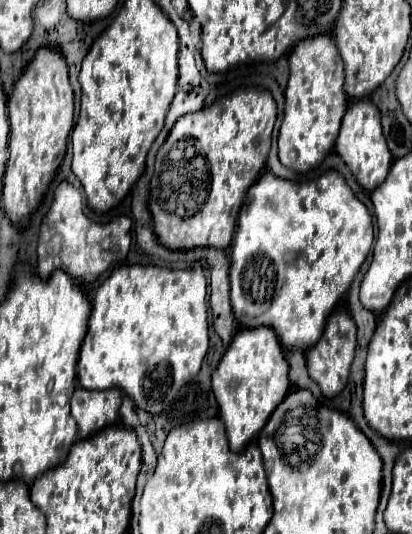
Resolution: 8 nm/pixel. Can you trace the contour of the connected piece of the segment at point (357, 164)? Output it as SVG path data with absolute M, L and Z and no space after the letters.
M360 99L354 101L344 119L342 119L342 127L336 139L336 151L338 155L344 159L344 163L350 167L350 171L354 173L354 177L358 179L358 183L366 189L372 191L376 189L380 183L384 183L390 165L392 165L392 155L386 147L386 141L382 139L382 123L380 123L380 111L378 107L368 101L368 99Z

